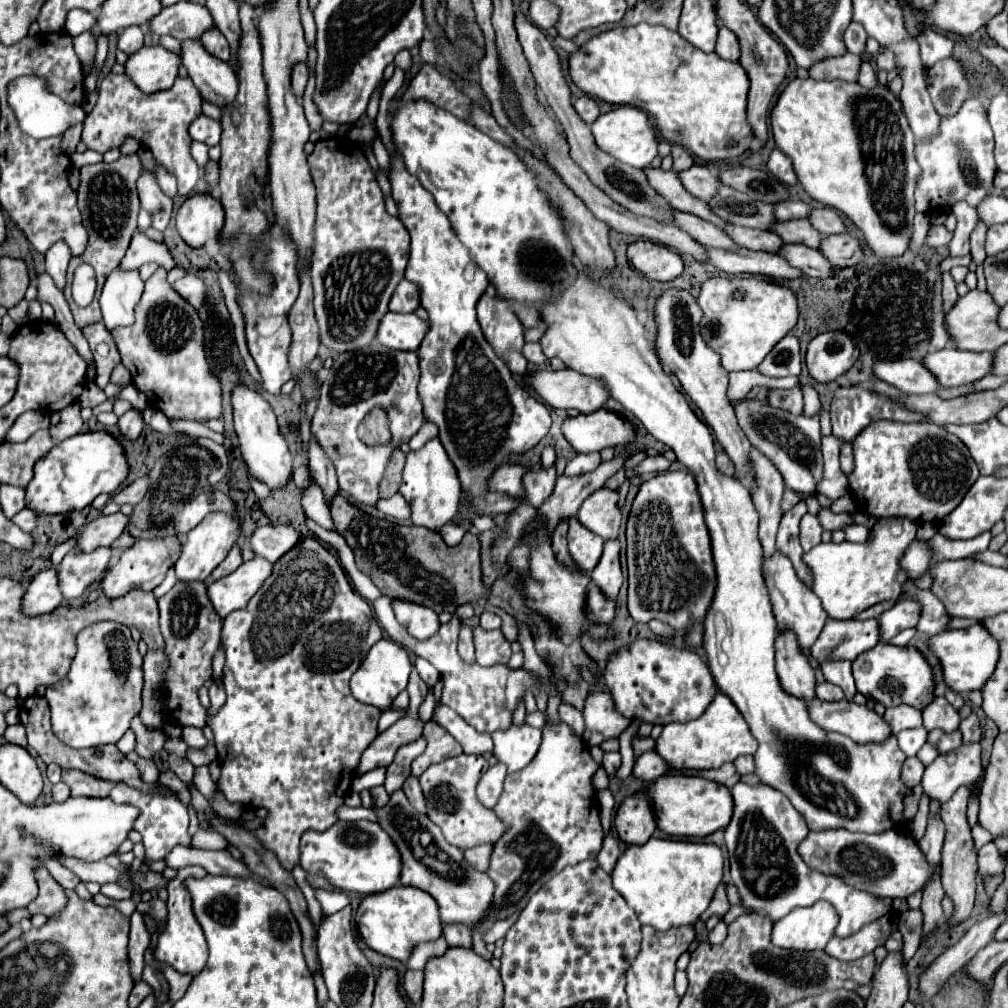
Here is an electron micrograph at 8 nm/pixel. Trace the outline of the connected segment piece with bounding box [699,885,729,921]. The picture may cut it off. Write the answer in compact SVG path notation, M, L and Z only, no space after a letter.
M719 885L717 891L715 891L715 895L713 895L713 899L711 899L711 903L709 903L709 907L707 907L707 911L703 911L703 915L699 919L701 921L707 921L713 913L723 915L727 909L729 909L729 901L727 901L727 895L725 895L723 885Z

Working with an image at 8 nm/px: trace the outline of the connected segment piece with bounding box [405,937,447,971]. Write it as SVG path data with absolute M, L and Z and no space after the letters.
M443 937L435 939L435 941L427 941L427 943L417 943L411 951L409 961L405 963L405 969L423 969L423 963L427 963L429 957L441 955L447 949L447 943Z

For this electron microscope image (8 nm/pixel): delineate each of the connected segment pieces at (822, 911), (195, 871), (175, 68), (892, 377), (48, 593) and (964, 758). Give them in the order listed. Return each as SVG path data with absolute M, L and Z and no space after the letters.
M829 903L799 907L773 923L771 943L789 951L817 951L833 937L835 923L839 923L839 915Z
M201 865L183 867L183 869L179 869L177 877L171 879L169 885L167 885L167 891L169 891L169 899L167 899L167 909L169 909L167 929L165 929L165 933L159 935L155 957L159 961L165 961L165 963L173 965L179 973L197 975L205 967L205 961L207 961L207 941L205 941L203 929L201 929L201 925L199 925L199 921L197 921L197 917L193 913L193 899L191 899L187 887L185 887L185 879L203 877L203 875L207 875L207 871Z
M161 45L143 47L125 63L127 75L135 79L135 85L143 93L169 89L175 83L175 77L179 75L179 67L181 57Z
M899 359L891 363L875 363L875 375L889 385L895 385L907 395L935 393L939 379L917 359Z
M57 565L41 571L27 589L23 609L27 615L41 615L47 611L53 611L63 601L59 577L57 577Z
M961 745L951 751L951 755L939 755L931 767L925 769L921 787L929 801L945 803L959 787L975 783L981 773L981 745Z

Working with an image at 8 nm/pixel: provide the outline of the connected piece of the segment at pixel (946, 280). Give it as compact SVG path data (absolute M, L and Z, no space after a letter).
M943 273L943 291L941 291L941 297L943 297L943 315L949 313L949 309L955 305L955 301L959 299L957 291L955 291L955 281L949 273Z

